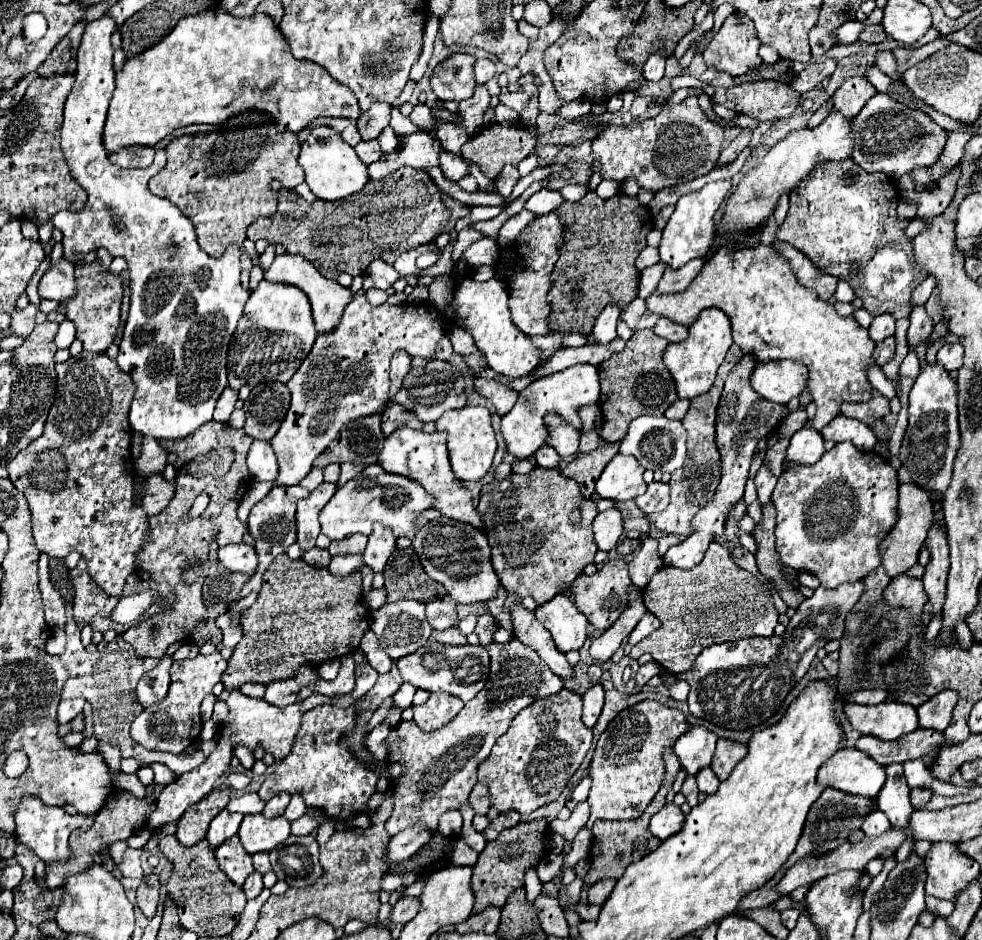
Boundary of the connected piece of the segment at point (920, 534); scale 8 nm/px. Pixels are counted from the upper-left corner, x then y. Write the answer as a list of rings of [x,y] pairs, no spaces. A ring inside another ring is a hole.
[[[902,483],[898,487],[898,519],[890,533],[884,537],[880,543],[880,557],[882,557],[882,567],[890,577],[896,577],[910,569],[918,561],[918,551],[926,539],[926,529],[930,529],[930,517],[932,517],[932,503],[928,495],[914,487],[912,483]]]

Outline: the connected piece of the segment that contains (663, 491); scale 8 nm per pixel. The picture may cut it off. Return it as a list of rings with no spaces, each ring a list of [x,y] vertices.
[[[652,481],[646,489],[644,495],[636,497],[634,499],[636,505],[644,511],[644,513],[654,513],[654,511],[662,511],[668,501],[670,501],[670,489],[668,489],[668,483],[662,483],[662,481]]]

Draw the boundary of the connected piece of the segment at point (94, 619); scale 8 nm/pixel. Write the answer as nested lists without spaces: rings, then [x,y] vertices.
[[[84,559],[70,569],[70,581],[74,585],[74,621],[78,621],[78,625],[90,625],[102,633],[106,629],[114,629],[116,633],[124,631],[122,625],[116,625],[110,617],[112,609],[118,605],[118,599],[106,597],[106,593],[94,585]]]

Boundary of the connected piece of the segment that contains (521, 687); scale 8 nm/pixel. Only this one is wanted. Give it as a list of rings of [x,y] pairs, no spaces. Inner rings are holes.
[[[516,637],[508,643],[494,641],[486,645],[486,651],[490,655],[486,687],[470,699],[450,723],[426,733],[414,721],[402,721],[384,741],[388,755],[382,763],[390,775],[390,791],[394,799],[394,813],[386,821],[386,831],[390,835],[416,823],[424,823],[430,833],[436,833],[440,815],[460,809],[468,801],[468,795],[476,785],[478,763],[490,755],[492,745],[508,731],[516,713],[538,697],[554,695],[564,687],[562,679],[550,671],[538,653]]]

